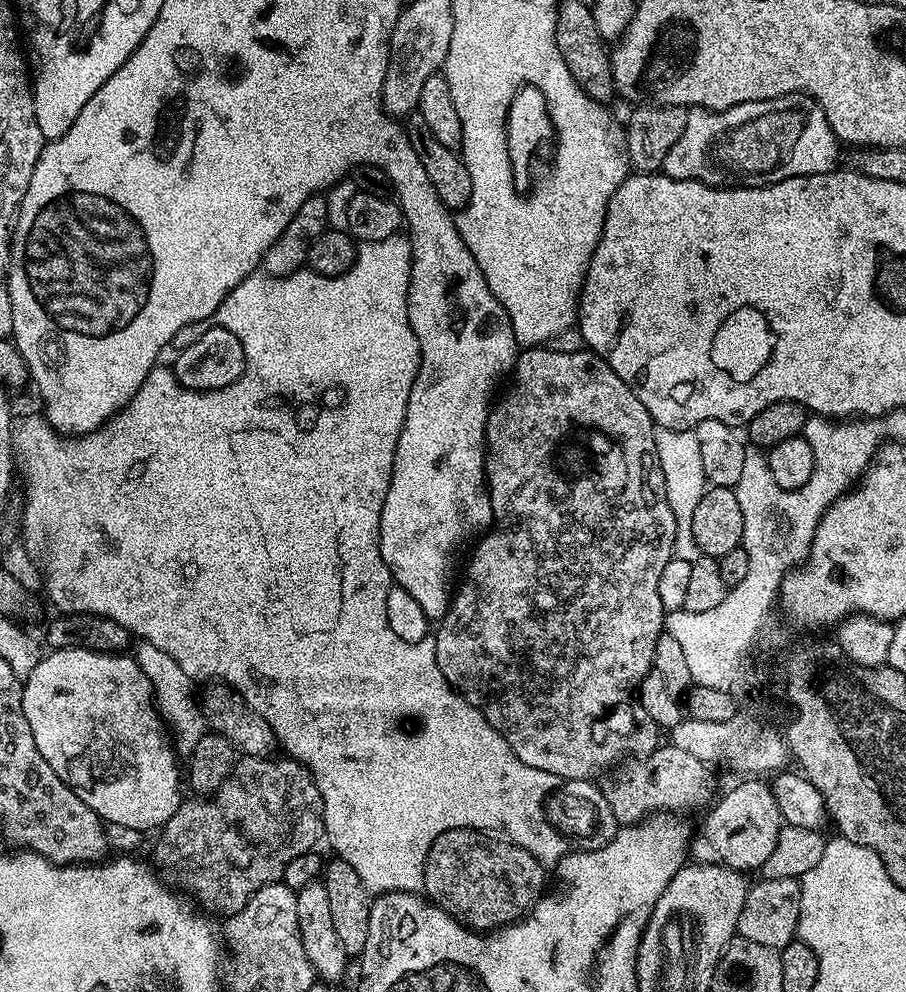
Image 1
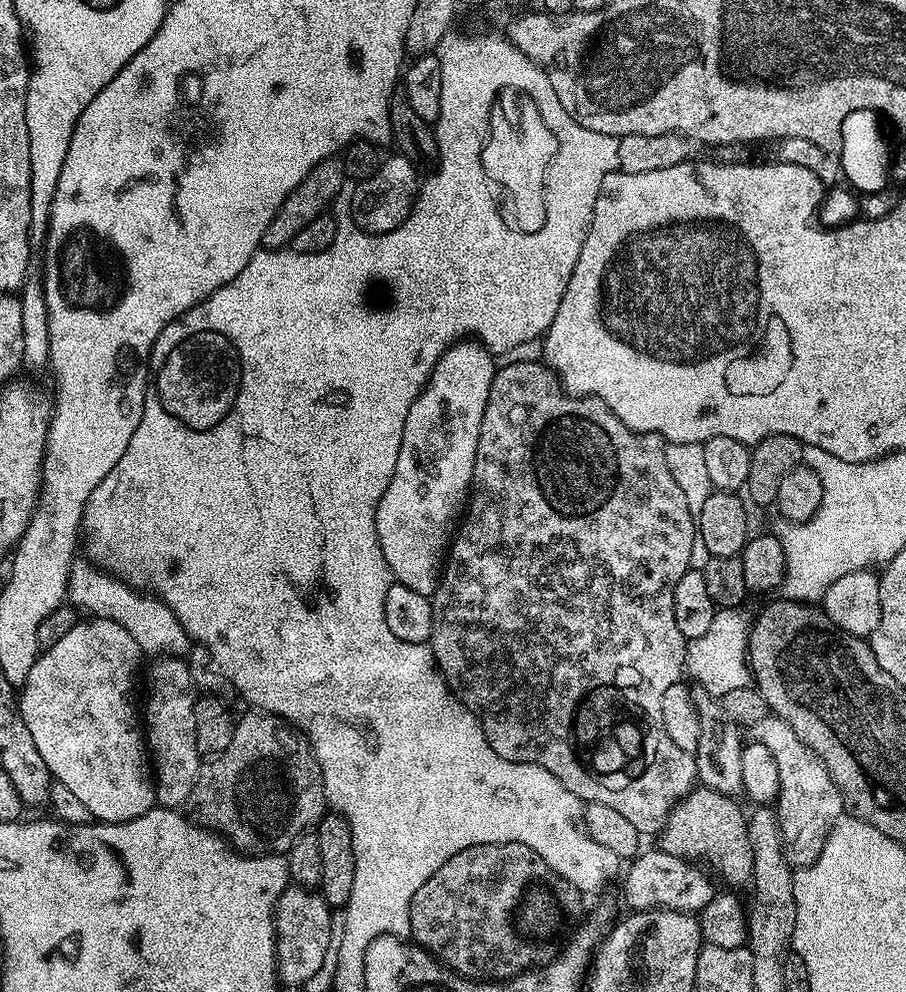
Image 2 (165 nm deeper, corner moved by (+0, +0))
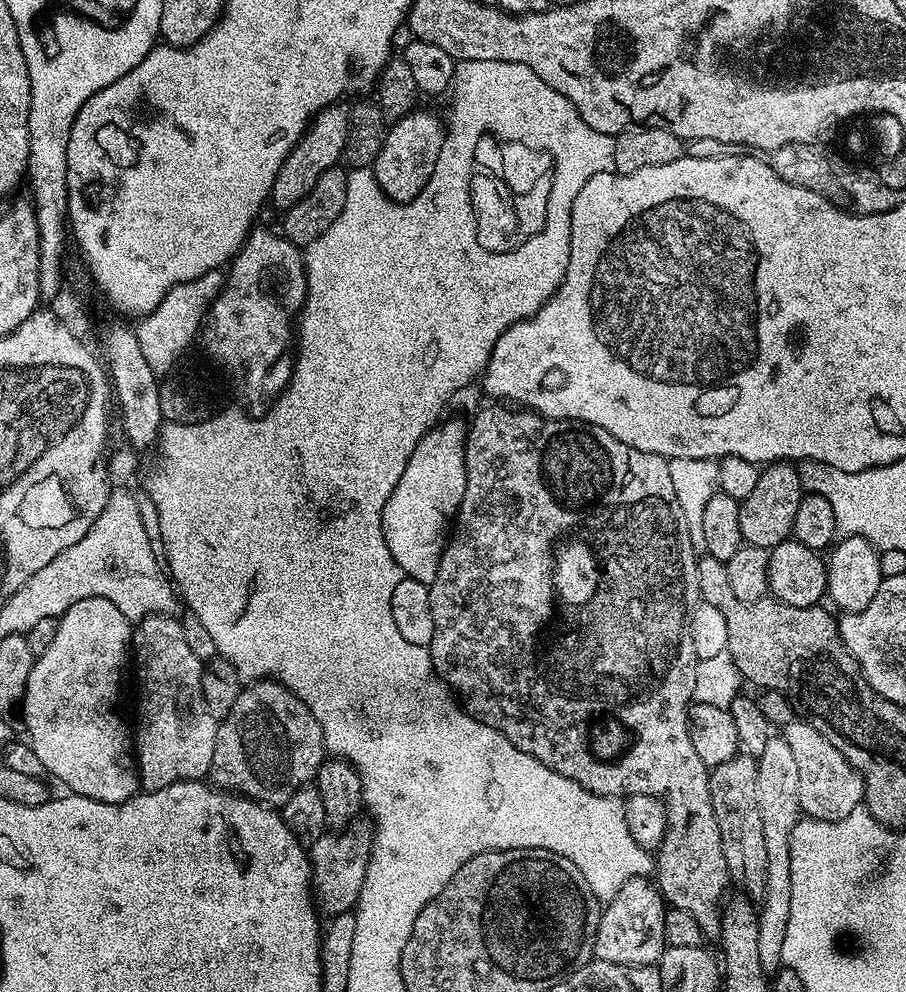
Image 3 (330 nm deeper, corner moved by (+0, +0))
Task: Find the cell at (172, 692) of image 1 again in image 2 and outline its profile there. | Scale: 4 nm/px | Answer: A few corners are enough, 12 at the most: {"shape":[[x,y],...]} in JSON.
{"shape":[[86,558],[67,599],[118,622],[141,653],[189,655],[174,610]]}

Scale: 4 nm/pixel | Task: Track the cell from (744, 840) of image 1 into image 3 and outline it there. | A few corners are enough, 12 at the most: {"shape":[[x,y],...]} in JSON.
{"shape":[[651,879],[627,880],[603,905],[595,959],[643,965],[661,939],[666,901]]}

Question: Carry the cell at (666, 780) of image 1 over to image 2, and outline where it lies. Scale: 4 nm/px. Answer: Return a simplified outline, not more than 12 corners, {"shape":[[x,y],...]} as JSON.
{"shape":[[693,787],[669,812],[659,851],[709,860],[729,889],[751,885],[746,812]]}

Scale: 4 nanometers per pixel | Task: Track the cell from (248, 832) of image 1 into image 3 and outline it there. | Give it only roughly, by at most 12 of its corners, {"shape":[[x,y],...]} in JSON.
{"shape":[[283,684],[219,721],[210,780],[265,806],[311,785],[318,718]]}

